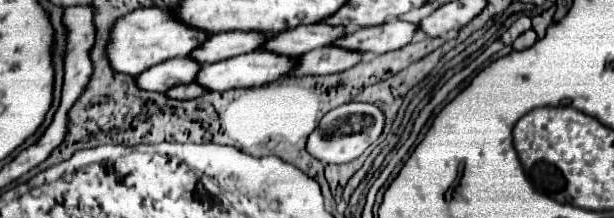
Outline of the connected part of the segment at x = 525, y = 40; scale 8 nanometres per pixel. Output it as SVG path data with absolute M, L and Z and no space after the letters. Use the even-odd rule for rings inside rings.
M526 30L522 36L518 36L518 38L512 42L512 48L514 48L514 50L526 50L526 48L530 48L534 42L536 42L536 32L534 32L534 30Z

